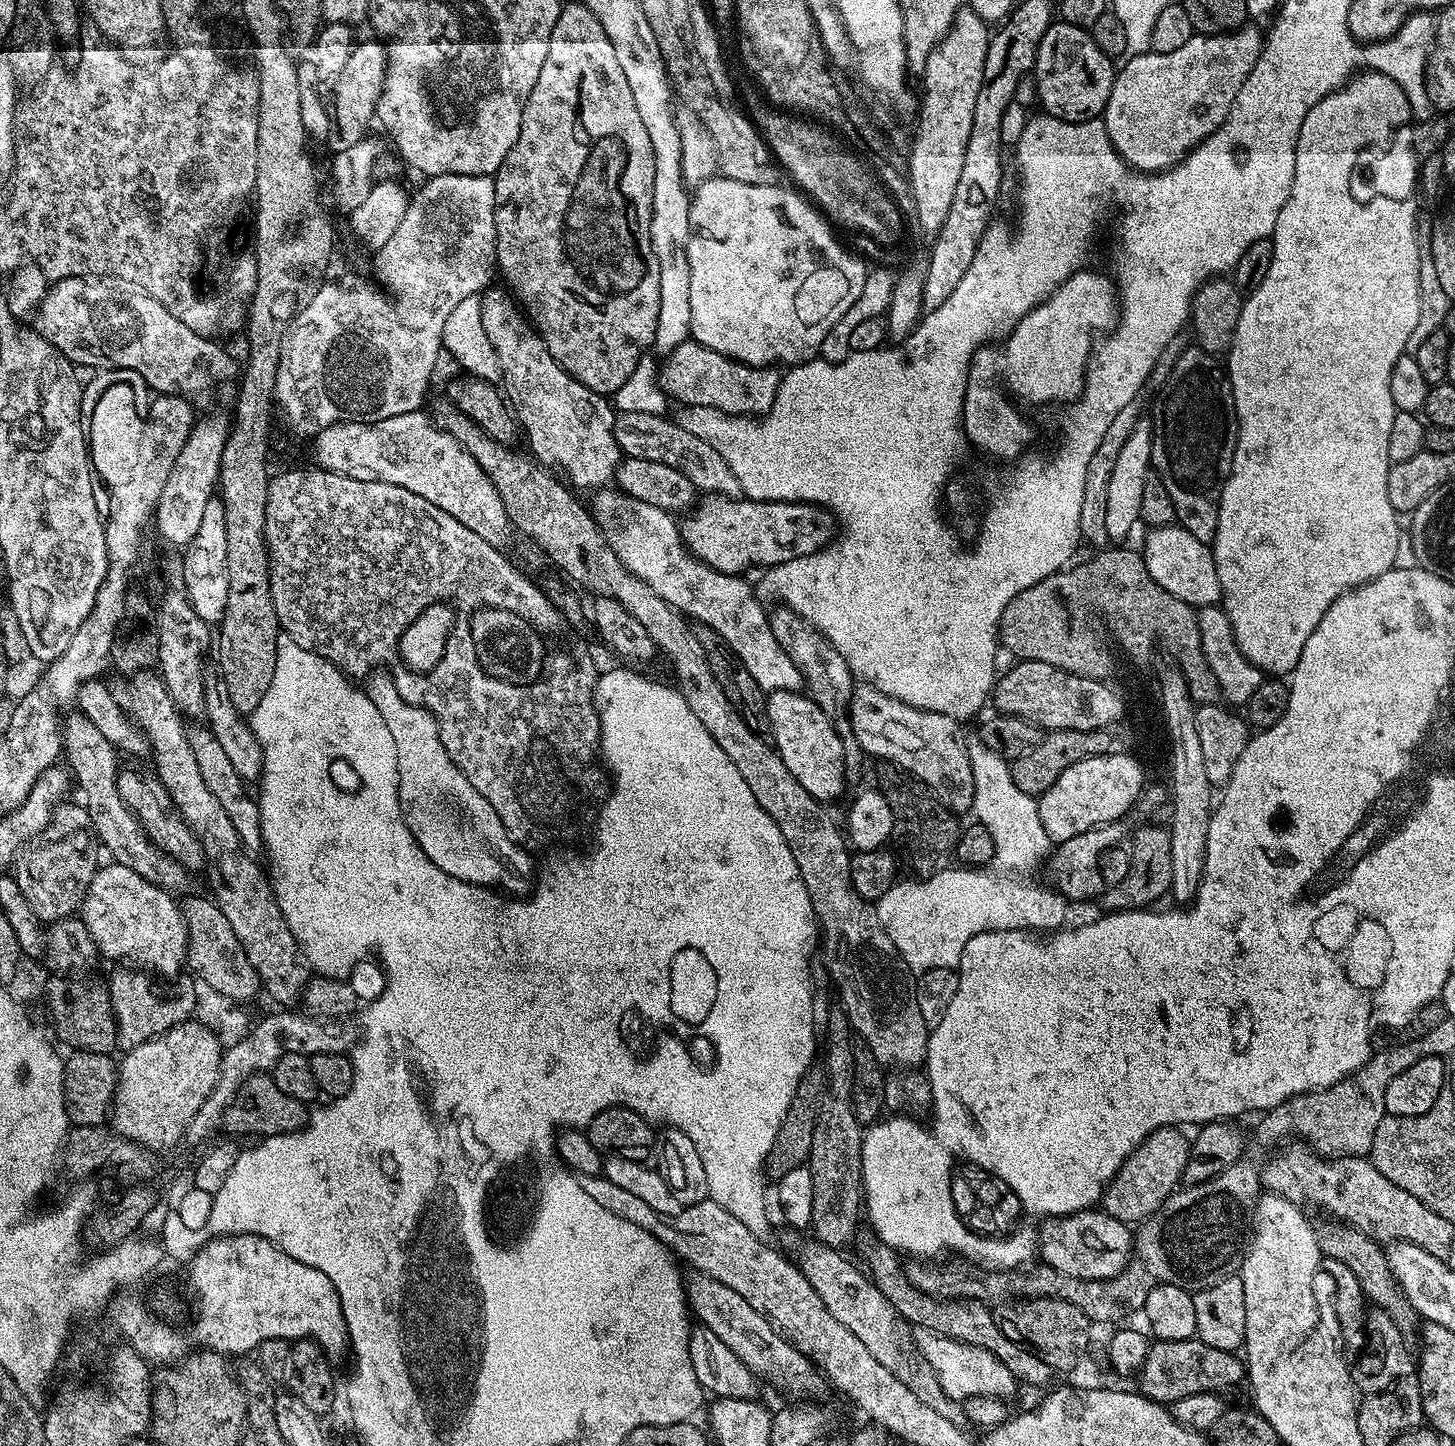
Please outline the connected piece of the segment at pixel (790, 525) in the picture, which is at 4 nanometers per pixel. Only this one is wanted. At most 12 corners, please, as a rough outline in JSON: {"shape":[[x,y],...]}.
{"shape":[[715,494],[680,537],[719,572],[744,574],[832,543],[818,504]]}

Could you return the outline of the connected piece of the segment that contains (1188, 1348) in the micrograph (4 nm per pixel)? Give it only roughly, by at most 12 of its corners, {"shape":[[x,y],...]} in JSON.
{"shape":[[1198,1339],[1156,1340],[1139,1391],[1170,1406],[1195,1392],[1232,1392],[1239,1355]]}

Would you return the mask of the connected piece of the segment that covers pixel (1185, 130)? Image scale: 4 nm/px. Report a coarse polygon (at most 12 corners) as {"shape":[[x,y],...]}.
{"shape":[[1262,32],[1129,55],[1102,117],[1162,172],[1220,129]]}

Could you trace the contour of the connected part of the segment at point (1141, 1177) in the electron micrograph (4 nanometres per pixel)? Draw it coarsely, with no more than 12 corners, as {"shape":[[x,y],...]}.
{"shape":[[1159,1128],[1104,1190],[1126,1225],[1151,1218],[1183,1181],[1190,1140]]}

